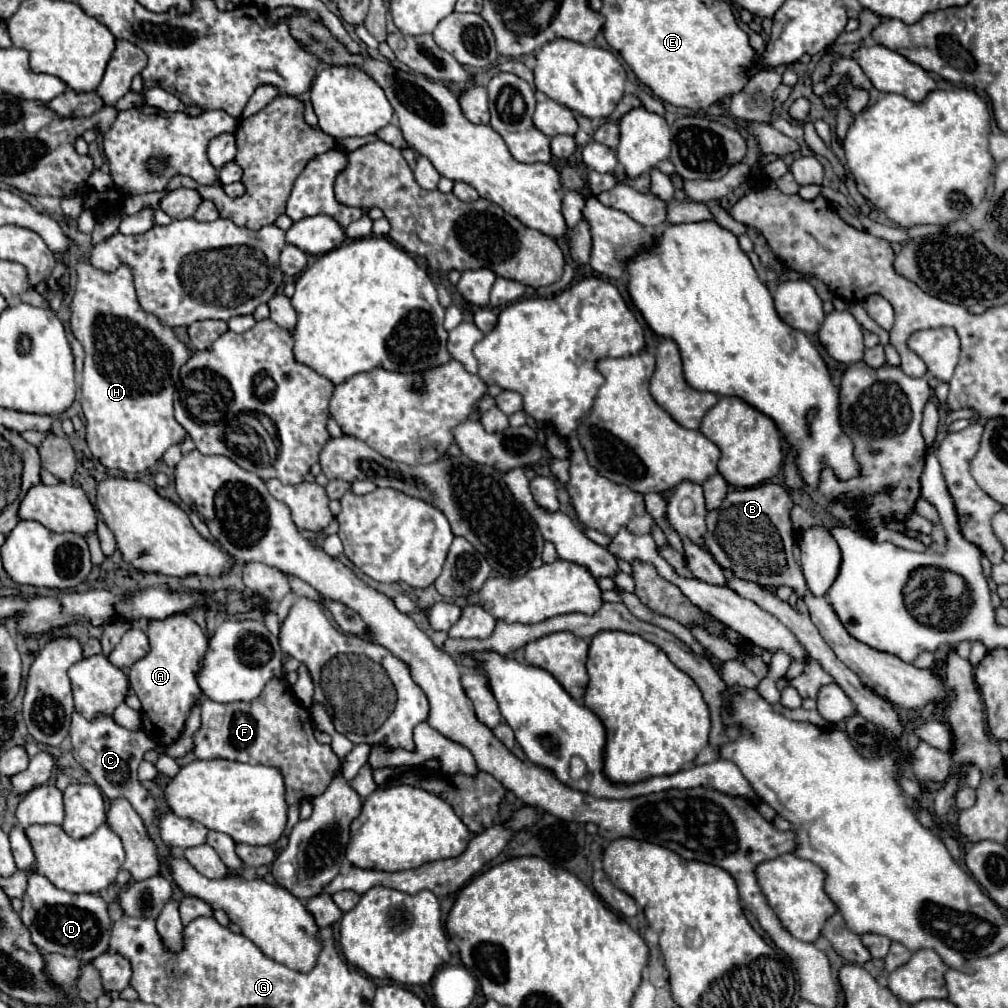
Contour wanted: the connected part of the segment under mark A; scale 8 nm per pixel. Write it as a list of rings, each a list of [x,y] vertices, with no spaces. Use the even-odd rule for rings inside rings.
[[[173,614],[173,616],[167,616],[163,620],[149,620],[147,626],[145,626],[145,632],[149,636],[149,652],[137,660],[131,670],[129,670],[129,682],[131,682],[131,688],[135,690],[135,694],[139,696],[143,708],[141,708],[141,724],[143,724],[143,730],[157,742],[157,744],[163,744],[163,746],[169,746],[173,744],[181,732],[183,732],[183,726],[185,726],[185,720],[187,720],[187,714],[189,714],[189,708],[193,706],[193,702],[201,696],[201,690],[197,686],[197,680],[195,680],[195,672],[199,670],[199,662],[207,650],[207,636],[203,632],[203,628],[189,616],[189,614]]]

